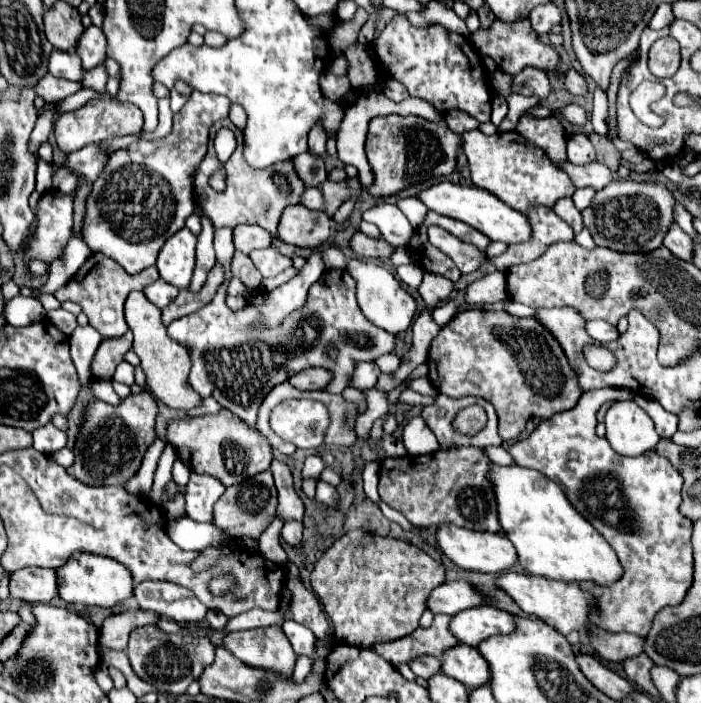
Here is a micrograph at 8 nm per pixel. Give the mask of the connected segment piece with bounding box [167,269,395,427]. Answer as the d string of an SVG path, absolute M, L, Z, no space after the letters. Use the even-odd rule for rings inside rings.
M343 269L325 271L321 275L321 279L315 285L311 285L307 303L301 309L293 311L291 317L285 317L277 327L261 327L261 319L259 319L261 315L255 305L247 305L241 311L231 311L225 305L225 289L227 289L227 281L219 287L219 293L213 297L211 305L205 305L203 309L191 313L187 317L171 321L167 325L167 333L169 333L169 337L177 339L179 343L183 343L191 349L191 361L193 361L191 387L201 397L213 397L221 407L233 411L237 417L243 417L243 421L247 421L247 425L251 425L251 427L255 427L259 405L263 403L267 393L275 385L283 383L291 375L295 375L297 371L301 371L305 367L331 369L331 371L335 371L335 377L333 377L331 385L327 387L327 391L343 393L343 389L347 389L351 385L355 363L375 361L377 357L391 353L395 349L395 335L371 325L371 321L367 321L363 317L363 313L359 313L359 305L355 301L355 281ZM329 345L333 345L337 349L337 359L329 357L329 353L327 353Z

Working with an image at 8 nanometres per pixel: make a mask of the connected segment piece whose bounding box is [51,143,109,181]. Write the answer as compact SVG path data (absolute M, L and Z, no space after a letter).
M91 143L75 153L69 153L61 165L51 163L51 169L55 175L61 167L65 167L83 173L89 181L95 181L101 175L101 171L107 167L107 161L109 161L109 151L105 151L101 143Z

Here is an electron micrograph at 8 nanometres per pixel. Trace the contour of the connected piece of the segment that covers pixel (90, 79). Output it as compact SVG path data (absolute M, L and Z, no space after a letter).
M99 65L91 71L85 71L85 79L83 79L83 87L93 87L95 91L105 91L107 85L107 69L105 65Z

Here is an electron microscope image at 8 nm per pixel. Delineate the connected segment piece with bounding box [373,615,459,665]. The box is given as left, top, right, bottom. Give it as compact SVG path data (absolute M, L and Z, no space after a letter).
M435 615L431 627L415 629L411 635L401 637L399 641L389 641L383 645L373 645L373 649L391 661L391 665L411 663L415 657L433 655L443 657L443 653L451 647L459 645L459 639L449 631L451 615Z

